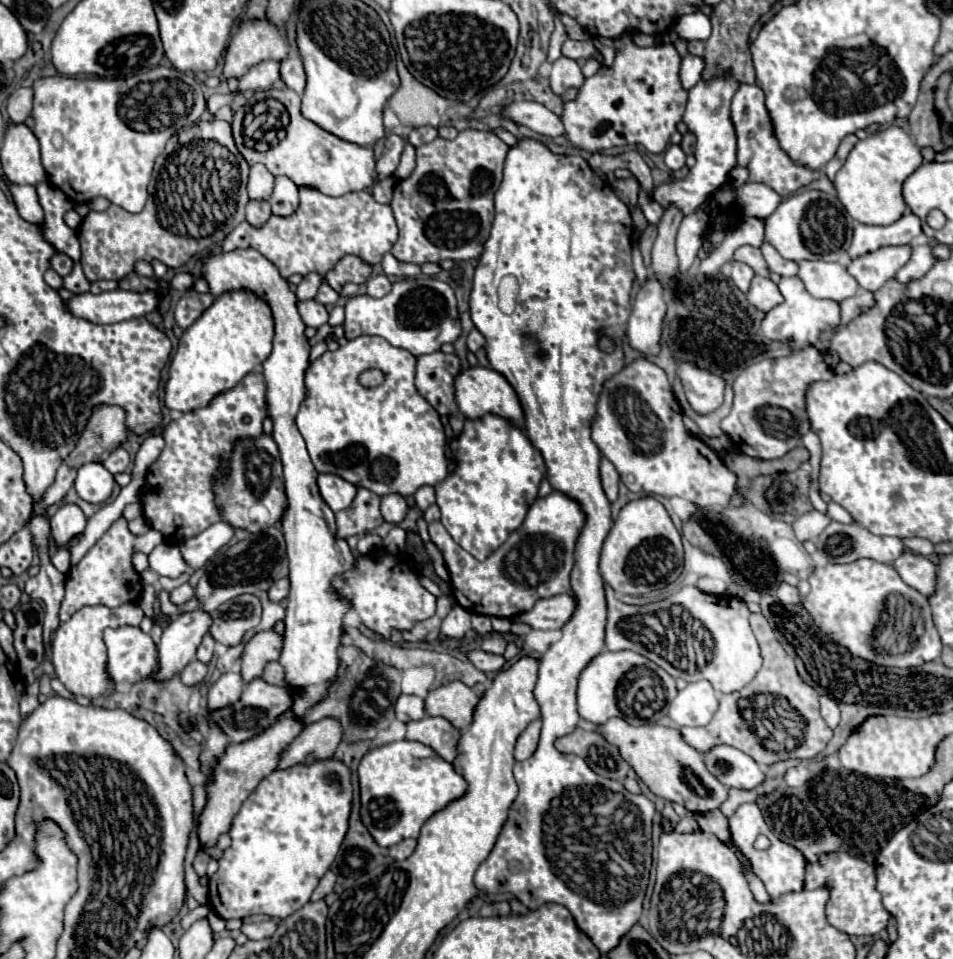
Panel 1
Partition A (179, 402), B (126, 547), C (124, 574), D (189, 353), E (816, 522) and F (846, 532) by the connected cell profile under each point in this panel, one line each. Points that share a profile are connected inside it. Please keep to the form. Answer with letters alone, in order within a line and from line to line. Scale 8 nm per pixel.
A D
B C
E
F

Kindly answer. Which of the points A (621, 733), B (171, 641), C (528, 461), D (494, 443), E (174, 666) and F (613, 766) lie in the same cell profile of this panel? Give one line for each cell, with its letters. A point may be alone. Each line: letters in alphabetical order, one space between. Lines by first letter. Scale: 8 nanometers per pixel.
A
B E
C D
F

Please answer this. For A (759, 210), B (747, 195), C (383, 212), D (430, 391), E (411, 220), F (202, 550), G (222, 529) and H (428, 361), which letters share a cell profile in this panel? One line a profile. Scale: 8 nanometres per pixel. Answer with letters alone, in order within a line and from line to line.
A B
C
D H
E
F G

